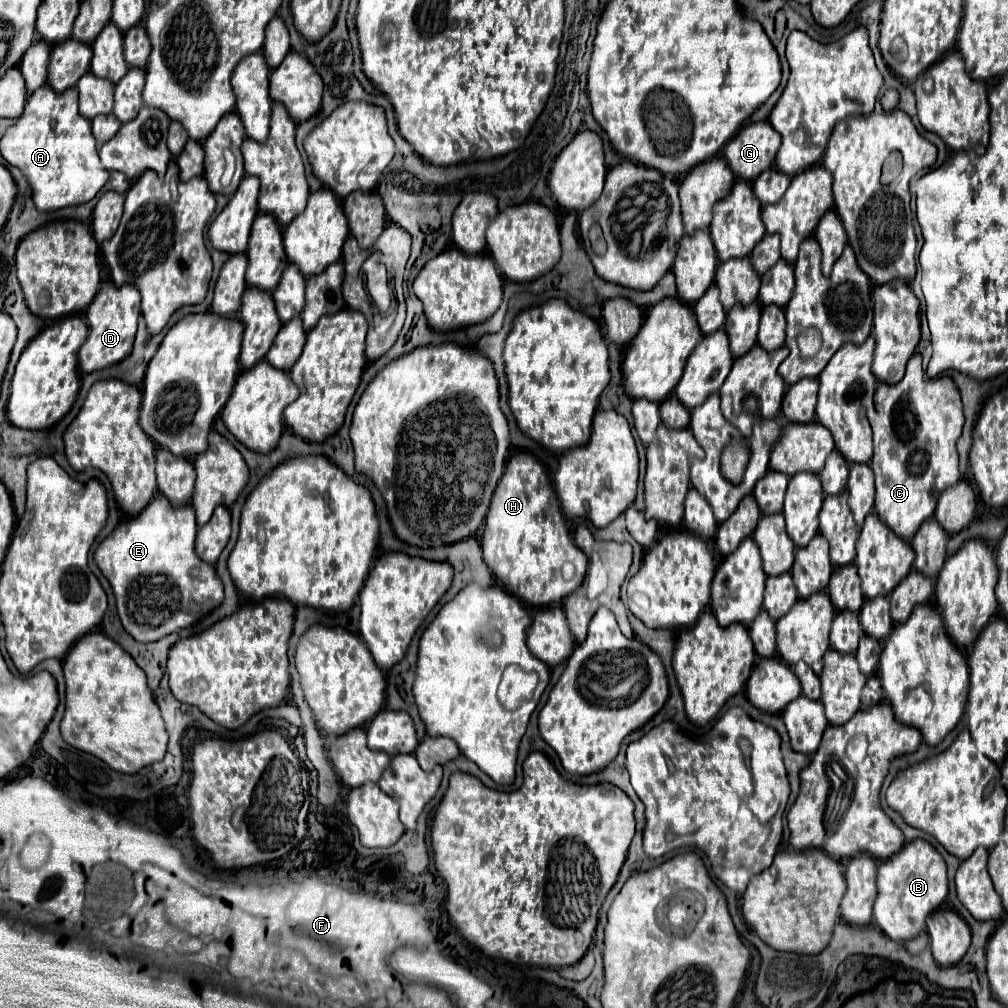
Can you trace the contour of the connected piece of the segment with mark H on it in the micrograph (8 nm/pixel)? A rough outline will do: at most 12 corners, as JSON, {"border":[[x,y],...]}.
{"border":[[507,462],[481,548],[505,590],[533,606],[581,586],[545,468]]}

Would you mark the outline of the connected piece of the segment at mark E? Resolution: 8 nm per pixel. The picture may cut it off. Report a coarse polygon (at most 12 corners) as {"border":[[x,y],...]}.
{"border":[[157,494],[97,548],[139,642],[221,604],[195,510]]}

